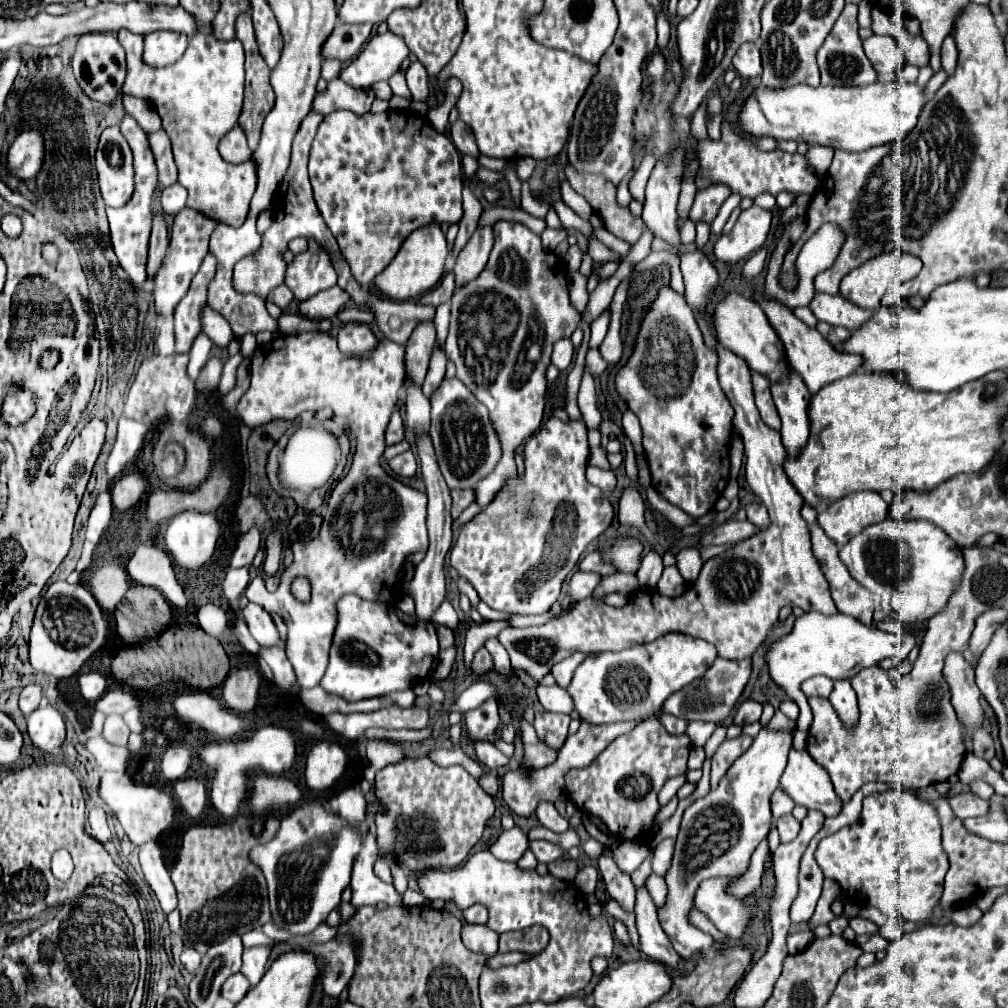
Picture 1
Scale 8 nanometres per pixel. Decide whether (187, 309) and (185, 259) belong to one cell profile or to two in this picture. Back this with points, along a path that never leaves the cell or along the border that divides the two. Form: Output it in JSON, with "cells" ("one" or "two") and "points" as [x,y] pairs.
{"cells":"two","points":[[173,316],[178,302],[188,293],[192,278],[198,273],[202,260],[209,253]]}

